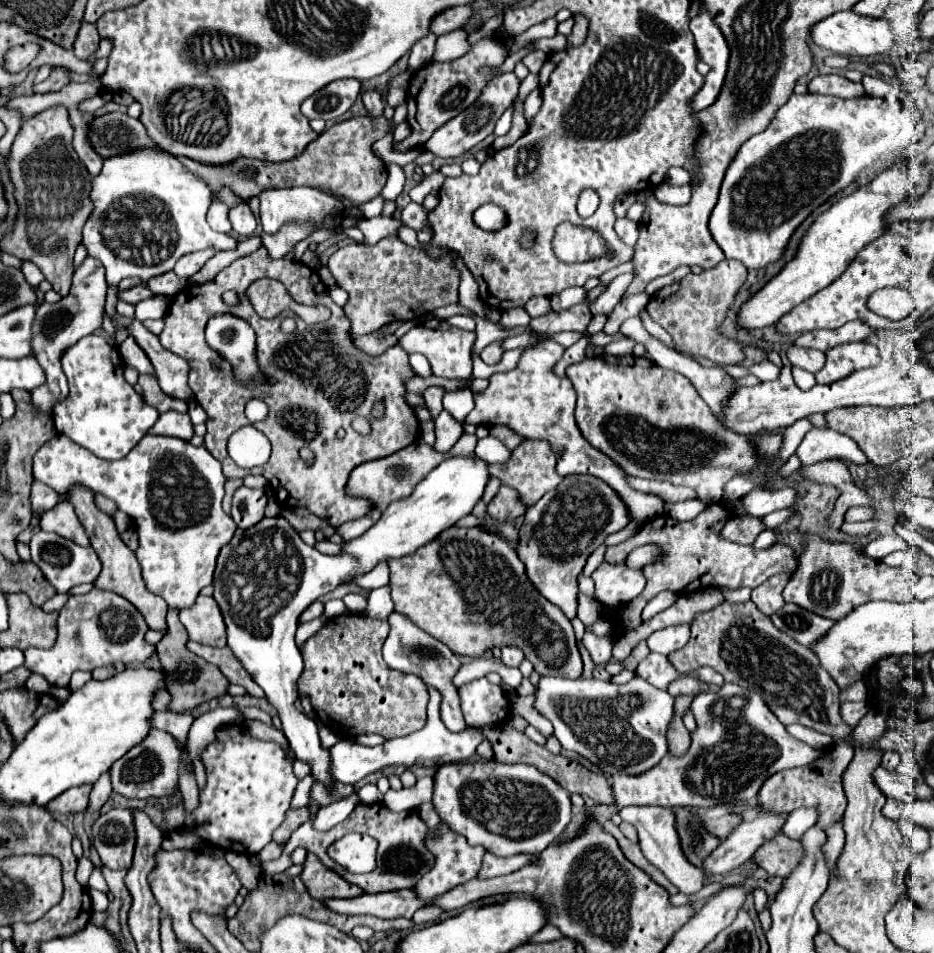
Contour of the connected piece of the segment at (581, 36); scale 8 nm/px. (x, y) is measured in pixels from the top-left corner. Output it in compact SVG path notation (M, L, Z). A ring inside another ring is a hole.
M573 16L575 18L575 26L573 26L573 32L567 36L567 44L569 46L579 46L579 44L583 44L583 40L585 40L585 36L587 36L587 18L585 16Z

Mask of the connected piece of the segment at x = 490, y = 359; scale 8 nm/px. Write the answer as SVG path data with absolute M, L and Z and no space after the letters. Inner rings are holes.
M491 342L485 350L483 350L483 362L485 364L497 364L499 360L501 360L501 356L503 356L503 346L501 346L501 342Z

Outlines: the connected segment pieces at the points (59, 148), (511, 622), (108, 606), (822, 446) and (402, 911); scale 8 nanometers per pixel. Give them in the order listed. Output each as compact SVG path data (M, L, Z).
M51 106L49 110L43 110L35 114L33 118L27 118L11 146L7 164L11 170L11 180L15 184L15 198L19 204L17 212L17 224L11 234L7 234L1 242L1 250L7 254L17 256L19 260L33 262L45 276L47 282L51 282L53 290L61 296L69 294L71 276L75 272L73 268L73 254L75 248L81 244L81 230L93 212L93 202L89 198L91 194L91 176L87 168L81 164L79 156L75 156L75 150L71 146L73 140L73 126L69 122L69 114L65 106Z
M453 526L441 532L435 540L417 548L403 558L387 560L391 568L391 598L395 612L407 616L417 628L435 636L451 648L457 656L483 656L493 646L515 644L525 652L525 658L541 676L579 678L583 662L575 644L575 632L567 616L551 602L547 602L525 574L525 564L517 552L501 538L485 532L483 528Z
M97 590L83 596L71 596L67 604L59 610L57 618L57 640L49 650L27 648L25 668L37 672L49 680L53 686L67 686L75 670L95 670L107 664L131 664L145 662L153 654L153 646L145 642L145 632L149 630L143 614L125 598L115 592Z
M811 428L803 436L797 448L797 454L803 460L803 466L819 462L819 460L827 460L827 458L839 458L853 464L869 462L865 454L859 450L859 446L855 444L855 440L851 440L847 434L841 434L829 428L823 428L823 430Z
M415 890L363 894L351 900L327 900L325 904L339 914L373 914L379 918L411 918L425 906Z

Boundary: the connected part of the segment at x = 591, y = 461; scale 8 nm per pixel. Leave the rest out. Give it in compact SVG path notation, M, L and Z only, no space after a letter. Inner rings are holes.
M545 340L539 342L537 348L525 350L519 366L511 372L497 372L489 378L489 386L483 392L475 392L475 408L467 416L467 424L479 424L479 426L495 426L505 424L517 434L529 438L529 440L547 440L555 452L557 458L557 472L561 476L569 474L591 474L615 488L619 496L623 496L623 502L627 508L631 508L631 518L639 524L645 524L657 516L663 514L663 500L657 494L645 494L627 484L627 474L619 464L615 464L609 456L593 448L577 428L577 422L573 418L575 410L575 390L567 378L561 378L553 372L555 364L561 360L565 348L557 342Z

